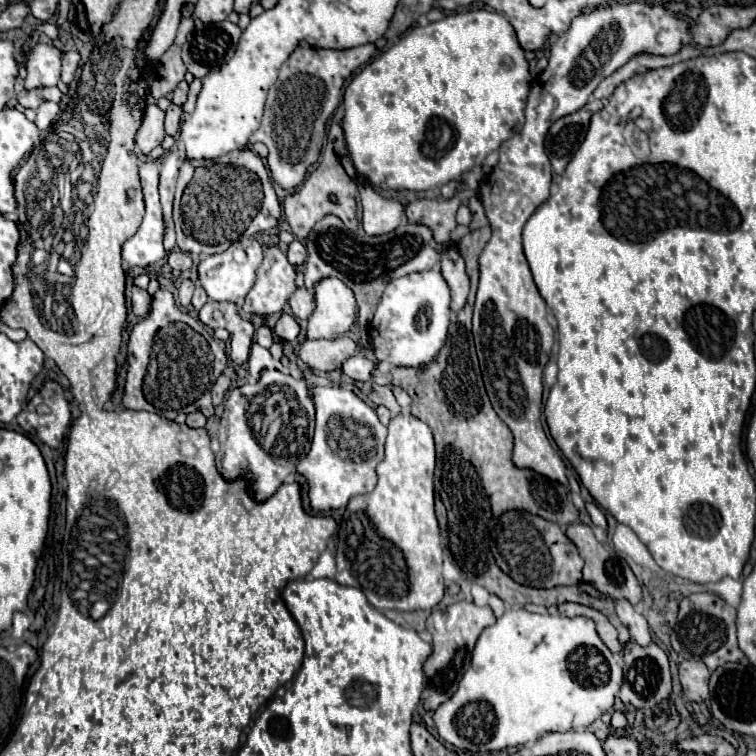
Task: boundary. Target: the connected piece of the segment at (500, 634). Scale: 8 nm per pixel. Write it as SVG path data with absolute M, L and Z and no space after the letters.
M523 608L507 610L493 626L483 630L473 650L471 668L459 682L457 692L435 710L433 720L447 744L469 752L495 752L535 742L549 732L585 730L603 712L613 708L621 682L621 664L597 636L591 618L531 614Z

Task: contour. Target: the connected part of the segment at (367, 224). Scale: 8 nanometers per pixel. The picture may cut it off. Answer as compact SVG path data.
M361 180L359 198L363 206L363 228L367 234L387 234L403 222L403 206L399 200L383 198L373 186Z

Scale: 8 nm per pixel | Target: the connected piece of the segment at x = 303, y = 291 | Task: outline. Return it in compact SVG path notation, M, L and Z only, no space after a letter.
M297 288L291 294L289 304L291 304L291 310L293 310L295 318L309 318L311 312L315 310L315 296L307 288Z

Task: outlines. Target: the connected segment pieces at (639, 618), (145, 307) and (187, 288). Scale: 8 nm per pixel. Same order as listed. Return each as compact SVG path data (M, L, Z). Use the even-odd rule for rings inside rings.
M617 600L617 616L629 628L631 638L639 646L647 646L651 642L651 632L643 614L637 614L627 600Z
M133 286L133 296L131 296L131 308L133 308L133 312L137 314L137 316L147 316L147 312L149 312L149 304L151 304L151 296L149 296L149 292L147 290L143 290L143 288L137 288L137 286Z
M189 278L181 282L181 286L179 286L179 292L177 292L177 298L179 298L179 302L181 302L183 306L189 306L189 304L191 304L193 290L195 290L195 286L193 286L193 282L191 282Z

